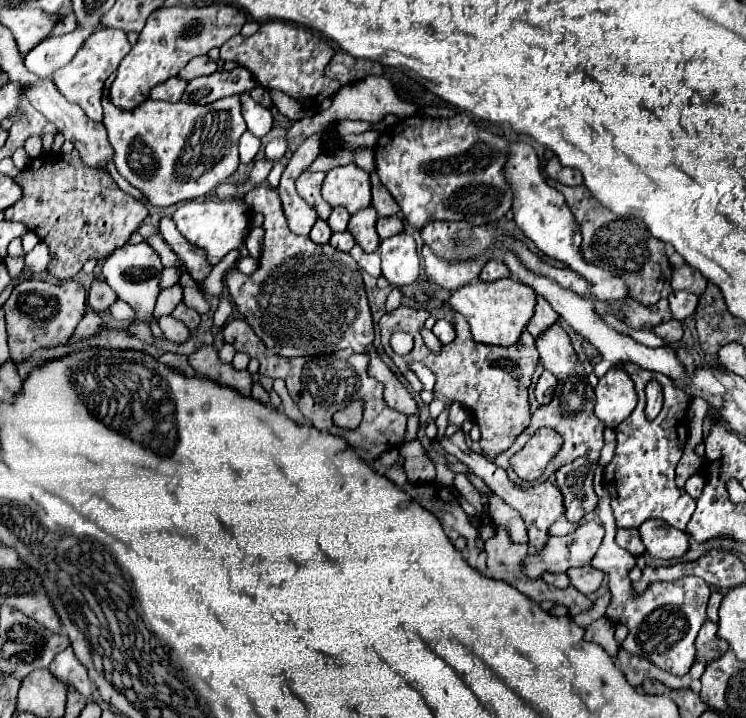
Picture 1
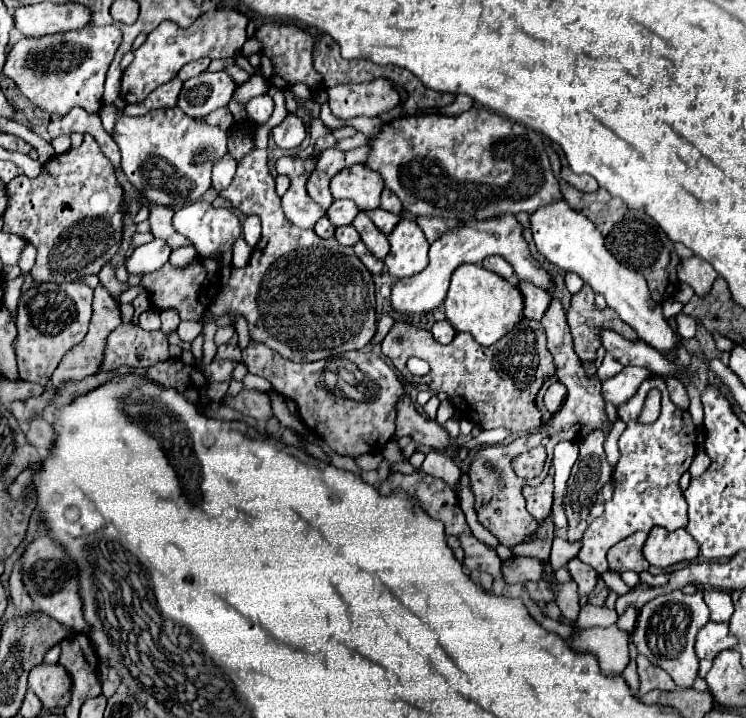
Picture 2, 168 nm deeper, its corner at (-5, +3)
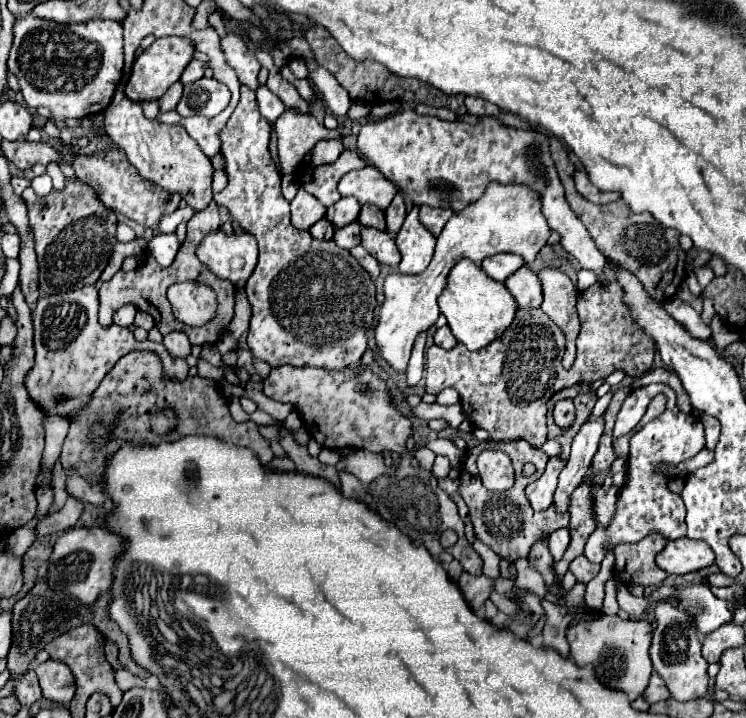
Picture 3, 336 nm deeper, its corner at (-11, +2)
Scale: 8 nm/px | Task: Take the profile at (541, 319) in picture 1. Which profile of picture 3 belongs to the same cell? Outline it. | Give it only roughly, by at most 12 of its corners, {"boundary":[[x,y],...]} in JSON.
{"boundary":[[518,268],[504,284],[520,308],[540,306],[536,272]]}

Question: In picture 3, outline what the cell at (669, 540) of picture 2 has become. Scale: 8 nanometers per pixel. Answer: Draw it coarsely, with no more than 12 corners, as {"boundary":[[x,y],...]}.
{"boundary":[[678,538],[666,544],[656,564],[680,576],[712,566],[706,542]]}

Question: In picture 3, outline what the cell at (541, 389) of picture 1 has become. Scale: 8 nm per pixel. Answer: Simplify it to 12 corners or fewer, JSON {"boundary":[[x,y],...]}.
{"boundary":[[572,400],[554,406],[554,422],[568,428],[576,410]]}

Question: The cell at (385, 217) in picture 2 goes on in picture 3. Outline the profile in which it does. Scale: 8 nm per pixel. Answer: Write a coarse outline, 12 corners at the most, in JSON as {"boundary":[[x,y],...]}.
{"boundary":[[372,204],[360,208],[358,222],[386,230],[384,212]]}

